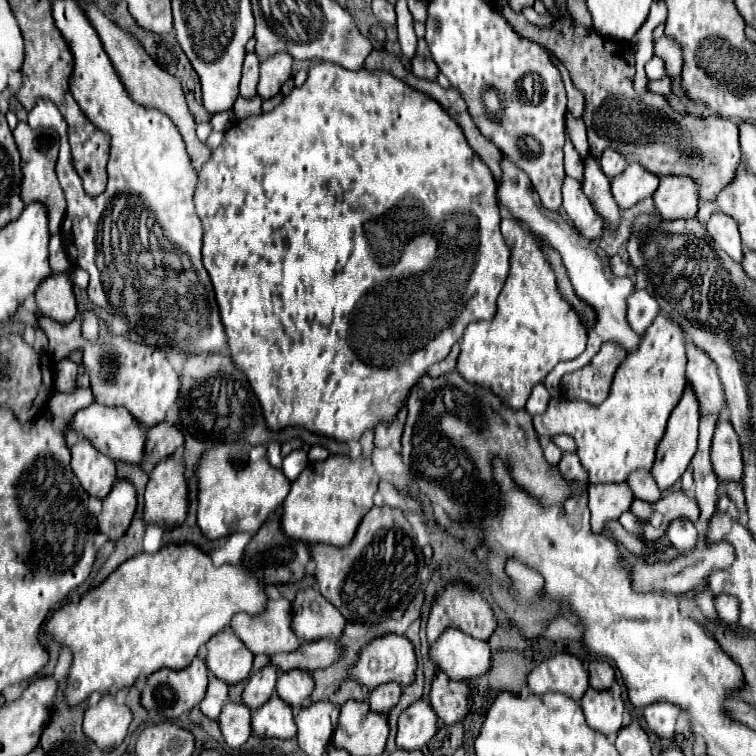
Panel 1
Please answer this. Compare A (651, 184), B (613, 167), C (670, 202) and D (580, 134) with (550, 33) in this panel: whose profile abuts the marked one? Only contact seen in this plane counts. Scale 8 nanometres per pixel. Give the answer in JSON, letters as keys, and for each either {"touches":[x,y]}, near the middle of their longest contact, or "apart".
{"A":{"touches":[646,168]},"B":{"touches":[616,151]},"C":{"touches":[689,176]},"D":{"touches":[587,135]}}

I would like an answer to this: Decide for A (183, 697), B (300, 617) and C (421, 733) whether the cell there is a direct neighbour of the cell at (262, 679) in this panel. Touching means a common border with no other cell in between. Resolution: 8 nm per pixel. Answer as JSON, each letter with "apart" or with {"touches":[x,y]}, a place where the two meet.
{"A":"apart","B":"apart","C":"apart"}

